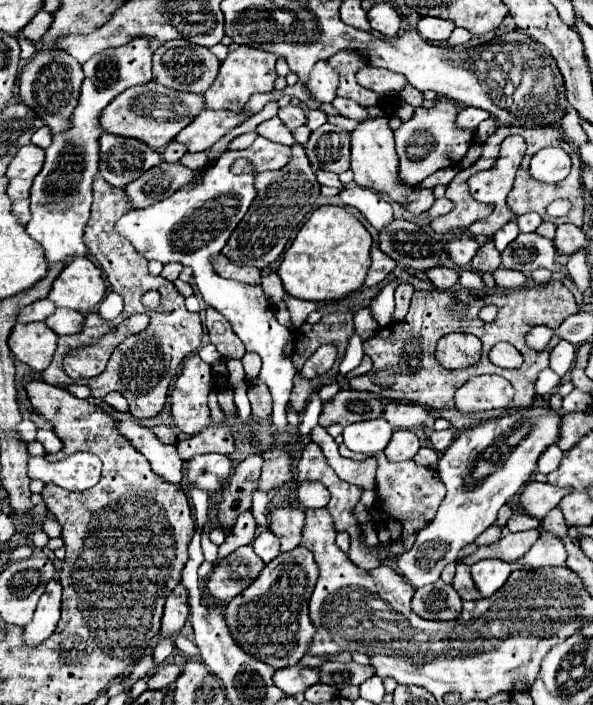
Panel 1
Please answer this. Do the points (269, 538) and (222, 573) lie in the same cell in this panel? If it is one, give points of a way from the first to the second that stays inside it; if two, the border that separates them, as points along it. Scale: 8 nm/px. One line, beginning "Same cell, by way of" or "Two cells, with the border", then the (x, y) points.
Two cells, with the border (251, 545), (253, 547), (254, 553), (265, 564)

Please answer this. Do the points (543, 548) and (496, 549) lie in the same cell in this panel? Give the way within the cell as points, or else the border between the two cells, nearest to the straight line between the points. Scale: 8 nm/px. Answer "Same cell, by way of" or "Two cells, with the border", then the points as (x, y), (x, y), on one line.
Two cells, with the border (515, 564), (518, 559), (521, 559), (526, 554), (531, 544), (535, 543), (535, 540), (540, 536), (541, 530)

